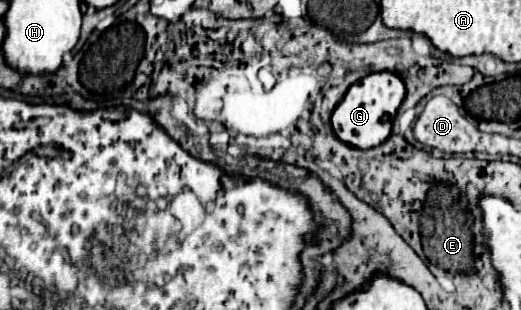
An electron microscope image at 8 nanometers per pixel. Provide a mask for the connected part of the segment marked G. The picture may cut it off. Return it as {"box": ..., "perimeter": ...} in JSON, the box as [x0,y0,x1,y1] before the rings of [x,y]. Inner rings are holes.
{"box":[331,71,407,149],"perimeter":[[[391,71],[369,73],[367,77],[363,77],[355,85],[351,85],[349,91],[345,93],[343,101],[337,105],[337,109],[331,117],[335,135],[343,143],[357,147],[357,149],[371,149],[371,147],[381,145],[391,135],[391,121],[393,121],[399,105],[403,103],[405,91],[407,89],[405,89],[405,83],[401,81],[401,77]]]}

